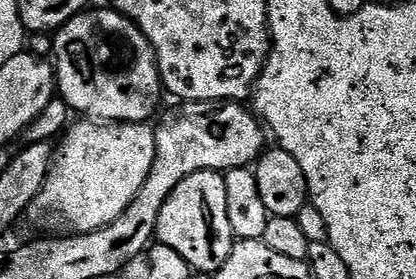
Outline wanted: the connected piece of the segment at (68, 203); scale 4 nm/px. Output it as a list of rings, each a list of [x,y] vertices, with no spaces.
[[[78,120],[76,124],[74,122],[57,143],[50,176],[42,185],[42,191],[38,193],[33,209],[42,214],[59,214],[71,226],[71,231],[80,234],[112,224],[129,208],[136,192],[144,188],[148,172],[152,172],[154,131],[155,127],[150,124],[103,124],[93,120]]]

